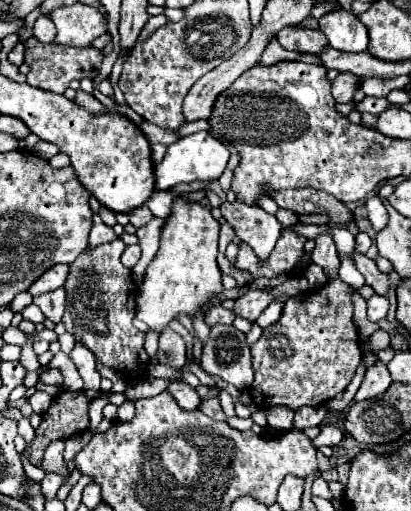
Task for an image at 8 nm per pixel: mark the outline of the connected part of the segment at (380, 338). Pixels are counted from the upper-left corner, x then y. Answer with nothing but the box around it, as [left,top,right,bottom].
[369,329,390,353]

